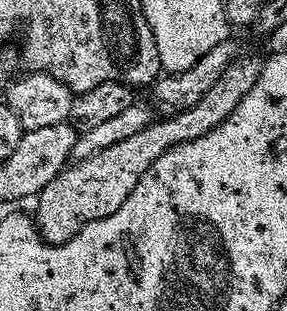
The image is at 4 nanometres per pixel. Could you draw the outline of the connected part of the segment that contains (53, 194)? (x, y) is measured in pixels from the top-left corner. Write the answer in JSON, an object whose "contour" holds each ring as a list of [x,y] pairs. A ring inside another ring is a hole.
{"contour":[[[239,56],[233,64],[224,68],[220,80],[216,80],[216,84],[212,84],[212,88],[208,88],[208,92],[204,92],[202,99],[185,111],[184,116],[162,116],[166,118],[159,122],[158,119],[151,121],[149,126],[136,132],[136,136],[128,136],[128,140],[120,140],[120,144],[112,144],[112,148],[104,148],[104,152],[96,152],[96,156],[88,156],[67,165],[36,195],[38,211],[33,211],[32,217],[40,237],[53,246],[64,244],[72,240],[72,236],[76,236],[76,232],[84,229],[89,222],[112,216],[116,208],[128,200],[140,176],[144,176],[144,172],[148,172],[148,168],[156,164],[156,160],[160,160],[168,148],[212,132],[212,128],[219,126],[231,115],[236,104],[248,96],[252,84],[256,84],[259,69],[259,59]]]}

